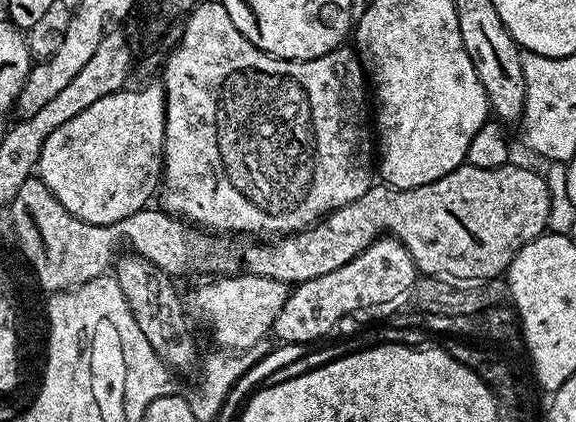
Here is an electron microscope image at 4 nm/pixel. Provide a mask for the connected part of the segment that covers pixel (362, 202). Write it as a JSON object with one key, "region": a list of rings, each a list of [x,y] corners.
{"region":[[[465,162],[426,186],[389,188],[383,182],[373,183],[362,198],[329,212],[311,228],[279,237],[275,242],[248,242],[252,244],[245,246],[242,256],[248,267],[245,269],[251,275],[283,280],[295,286],[303,280],[313,280],[322,274],[330,274],[330,270],[338,270],[338,266],[350,262],[350,258],[362,254],[362,250],[387,234],[406,246],[410,258],[414,258],[417,273],[453,282],[483,282],[507,273],[518,250],[545,235],[550,208],[550,190],[540,172],[531,172],[515,162],[494,169],[480,169]]]}

